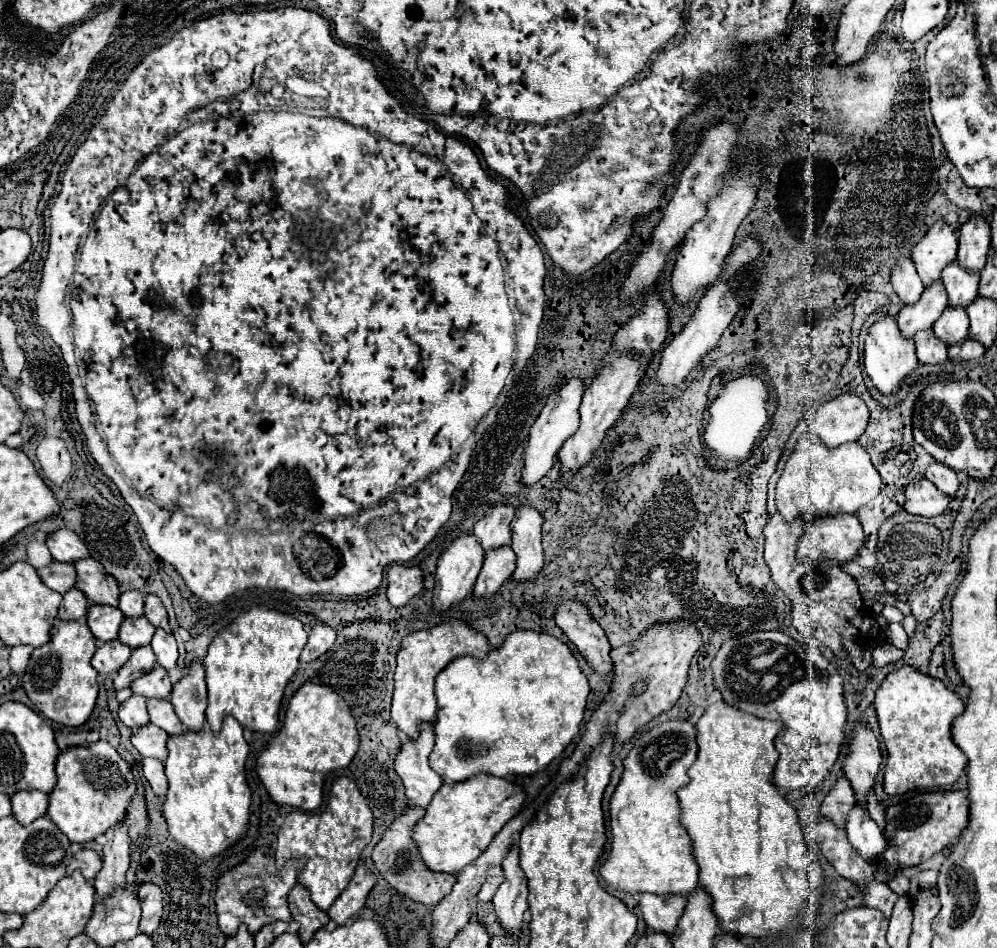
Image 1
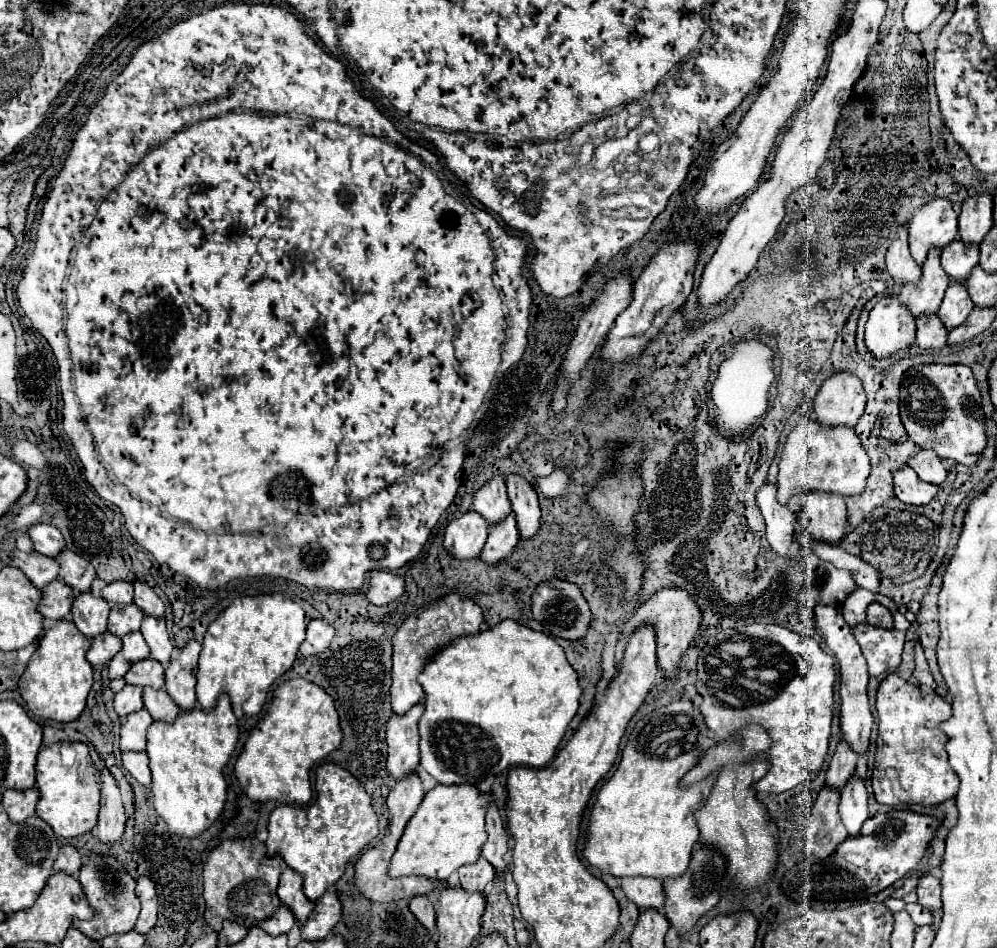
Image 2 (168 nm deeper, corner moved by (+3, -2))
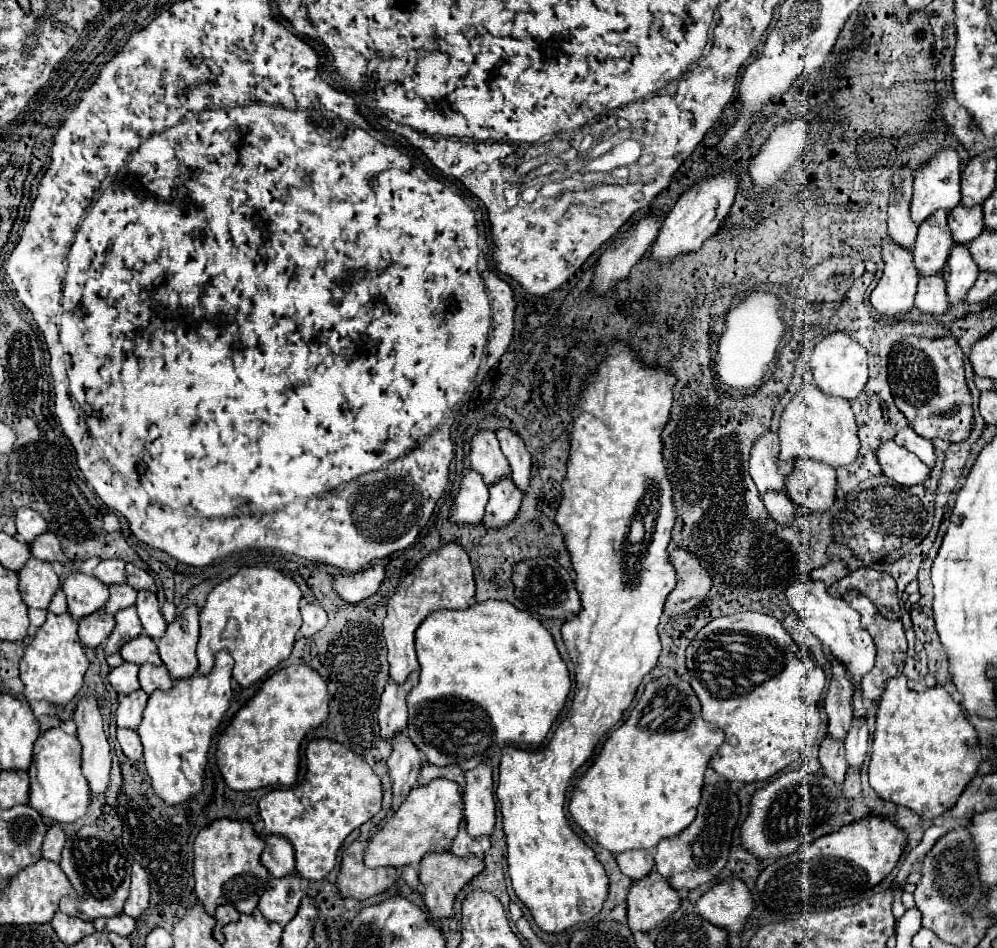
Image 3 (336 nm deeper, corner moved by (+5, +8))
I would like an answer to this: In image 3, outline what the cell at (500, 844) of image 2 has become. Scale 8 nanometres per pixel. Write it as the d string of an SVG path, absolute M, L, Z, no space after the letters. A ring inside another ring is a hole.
M479 765L465 773L465 821L467 833L475 839L489 837L495 827L495 801L493 801L493 775L489 765Z

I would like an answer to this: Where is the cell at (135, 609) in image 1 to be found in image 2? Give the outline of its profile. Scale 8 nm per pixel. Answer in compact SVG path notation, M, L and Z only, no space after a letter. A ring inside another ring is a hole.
M113 581L101 589L101 597L105 597L111 605L129 605L133 603L133 583L129 581Z

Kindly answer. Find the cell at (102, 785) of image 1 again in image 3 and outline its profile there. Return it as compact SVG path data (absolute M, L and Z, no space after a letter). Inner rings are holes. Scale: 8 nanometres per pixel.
M59 727L41 733L35 741L33 761L27 773L31 777L29 805L41 815L57 823L73 823L85 815L91 799L91 789L81 773L81 745L75 735L69 735Z

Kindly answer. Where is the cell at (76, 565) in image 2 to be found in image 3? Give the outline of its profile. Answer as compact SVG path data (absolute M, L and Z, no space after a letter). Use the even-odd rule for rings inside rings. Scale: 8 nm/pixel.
M51 531L49 533L43 533L39 539L35 539L31 543L31 553L33 553L35 559L47 561L47 563L55 563L55 561L59 561L63 565L71 563L71 559L63 553L63 549L59 545L59 539Z

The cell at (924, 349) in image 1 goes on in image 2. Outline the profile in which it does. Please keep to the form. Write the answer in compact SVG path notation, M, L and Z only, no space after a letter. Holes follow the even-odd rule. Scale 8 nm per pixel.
M935 313L917 317L917 345L923 351L937 351L947 345L947 329Z

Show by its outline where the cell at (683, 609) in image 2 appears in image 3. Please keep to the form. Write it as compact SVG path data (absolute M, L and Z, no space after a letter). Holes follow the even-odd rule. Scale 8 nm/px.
M671 549L669 557L671 565L675 565L677 585L667 597L665 617L677 617L703 603L705 595L711 589L711 577L689 551Z

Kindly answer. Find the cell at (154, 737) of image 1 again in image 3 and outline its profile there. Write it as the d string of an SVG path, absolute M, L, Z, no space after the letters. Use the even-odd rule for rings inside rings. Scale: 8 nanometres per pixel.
M143 689L129 695L121 695L117 707L117 727L137 731L139 723L143 721L145 707L147 707L147 693Z

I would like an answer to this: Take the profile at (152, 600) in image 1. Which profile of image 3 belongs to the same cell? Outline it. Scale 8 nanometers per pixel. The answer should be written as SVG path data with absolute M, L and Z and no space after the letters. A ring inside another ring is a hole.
M127 563L127 583L129 583L133 589L137 589L137 591L141 591L141 589L155 591L155 581L153 581L153 577L151 577L149 573L145 573L143 569L135 567L133 563Z

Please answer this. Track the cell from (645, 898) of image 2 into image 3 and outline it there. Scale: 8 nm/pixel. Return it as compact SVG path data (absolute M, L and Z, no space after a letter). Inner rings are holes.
M625 851L617 855L617 865L625 877L639 881L653 871L653 853L651 851Z

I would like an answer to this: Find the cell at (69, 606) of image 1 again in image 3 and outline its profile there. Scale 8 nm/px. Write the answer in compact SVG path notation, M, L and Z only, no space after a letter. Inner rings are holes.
M31 559L19 571L19 591L23 601L33 609L47 609L59 585L59 577L55 575L51 563Z

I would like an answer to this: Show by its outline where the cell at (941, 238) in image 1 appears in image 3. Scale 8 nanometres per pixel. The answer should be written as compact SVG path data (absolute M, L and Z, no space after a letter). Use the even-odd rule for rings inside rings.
M939 151L937 157L929 159L915 175L913 181L913 199L911 199L911 221L921 225L927 217L931 217L931 213L943 209L943 211L951 211L959 205L961 201L961 189L959 189L959 175L961 175L961 167L959 167L959 155L955 151Z

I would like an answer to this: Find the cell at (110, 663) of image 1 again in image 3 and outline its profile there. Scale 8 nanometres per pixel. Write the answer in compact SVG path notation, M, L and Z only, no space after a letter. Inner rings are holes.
M99 609L97 613L91 613L79 621L79 639L85 647L97 649L111 635L113 627L115 619L103 609Z

